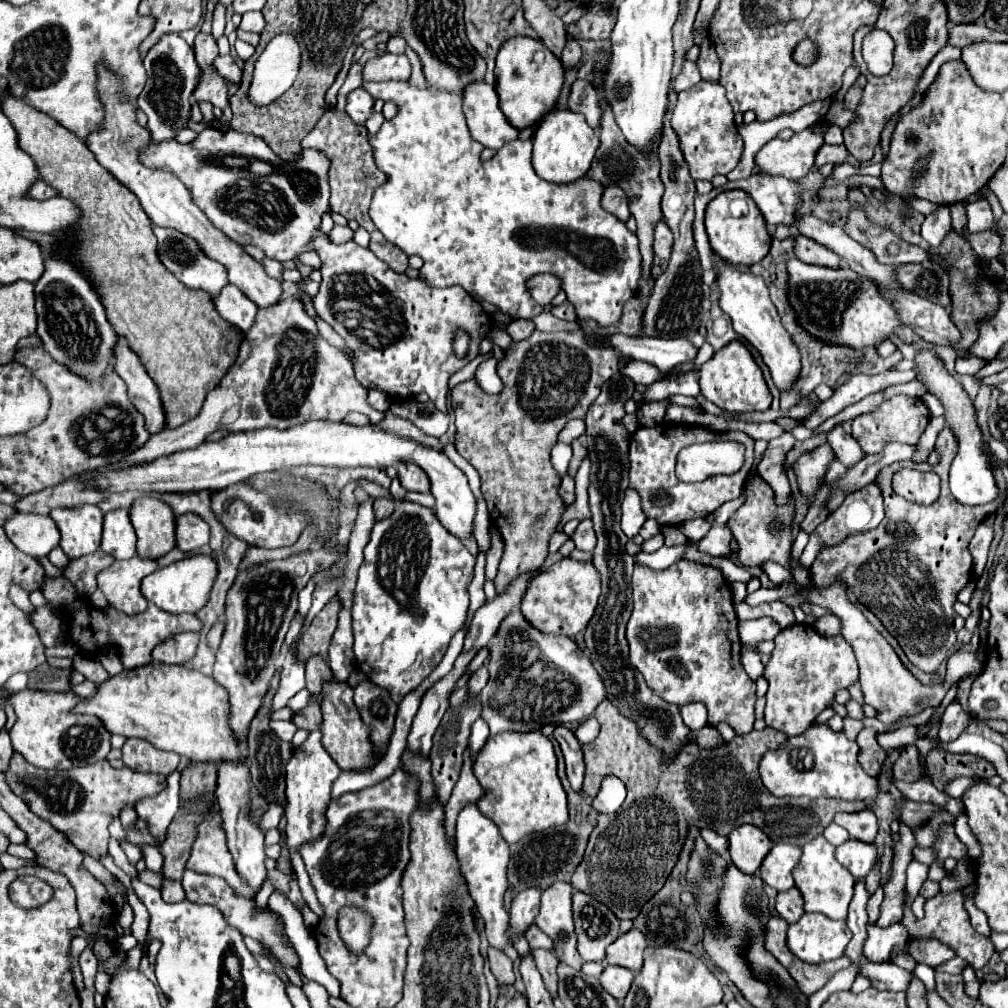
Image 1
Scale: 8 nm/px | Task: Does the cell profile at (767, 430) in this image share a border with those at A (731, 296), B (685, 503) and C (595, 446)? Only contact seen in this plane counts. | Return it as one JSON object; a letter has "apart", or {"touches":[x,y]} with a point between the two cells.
{"A":"apart","B":{"touches":[744,432]},"C":"apart"}

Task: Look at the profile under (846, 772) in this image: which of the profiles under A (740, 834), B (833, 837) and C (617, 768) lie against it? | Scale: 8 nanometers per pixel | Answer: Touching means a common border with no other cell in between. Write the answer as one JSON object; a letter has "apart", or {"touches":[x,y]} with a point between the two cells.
{"A":"apart","B":"apart","C":{"touches":[796,796]}}

